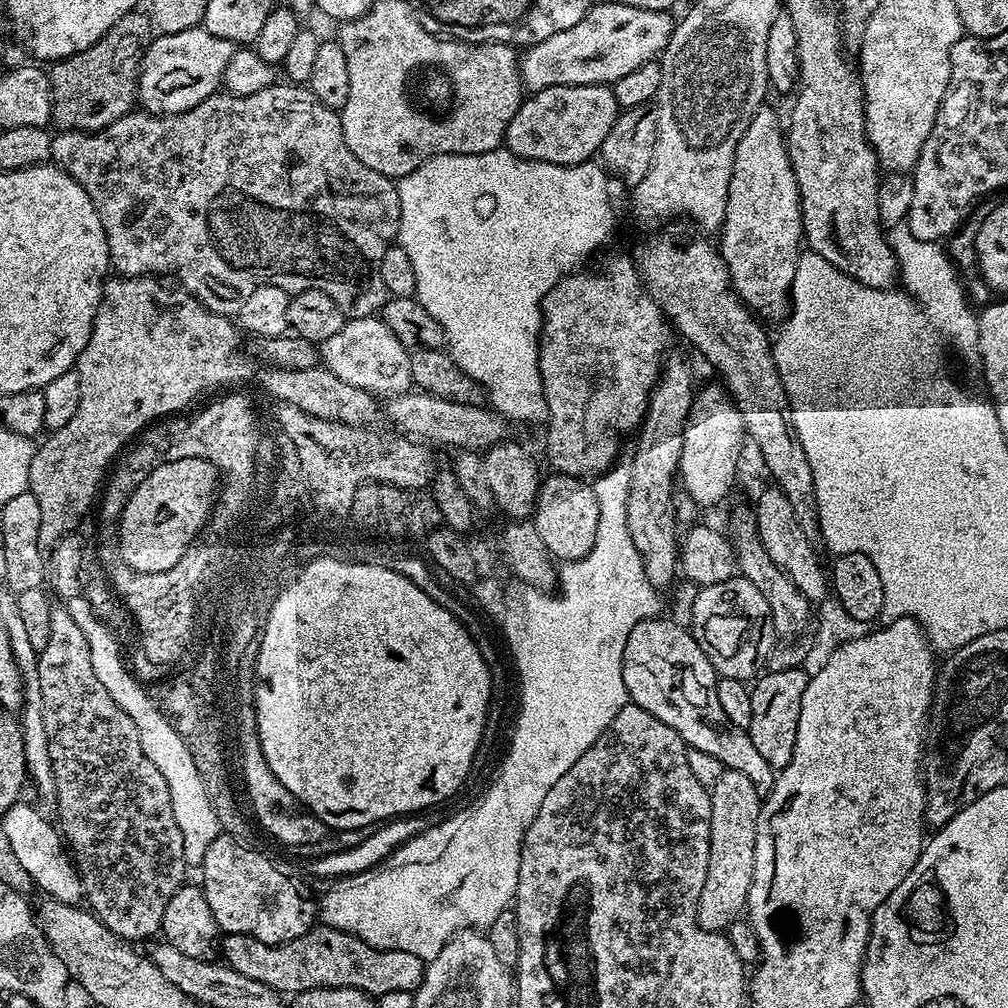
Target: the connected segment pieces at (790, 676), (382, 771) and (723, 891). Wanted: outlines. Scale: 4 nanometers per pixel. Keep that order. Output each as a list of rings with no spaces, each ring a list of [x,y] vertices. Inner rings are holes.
[[[797,666],[777,672],[765,671],[750,688],[752,713],[750,714],[748,736],[754,742],[754,747],[758,749],[758,754],[762,754],[762,758],[766,758],[766,762],[770,762],[770,766],[774,770],[786,767],[794,754],[798,714],[802,706],[802,694],[806,690],[809,678],[809,673],[803,672],[804,670],[803,667]]]
[[[324,556],[309,560],[276,593],[266,613],[260,649],[256,652],[256,683],[252,685],[254,717],[266,766],[274,770],[274,778],[278,778],[278,782],[282,782],[282,786],[286,786],[286,790],[290,790],[290,794],[294,794],[294,798],[329,830],[358,828],[423,813],[423,808],[432,808],[461,791],[486,724],[491,678],[488,664],[458,618],[414,586],[410,578],[382,565],[338,562]]]
[[[726,770],[710,789],[710,866],[706,866],[706,886],[698,898],[696,921],[707,932],[724,932],[741,919],[748,907],[750,882],[754,874],[754,834],[762,797],[746,774]]]

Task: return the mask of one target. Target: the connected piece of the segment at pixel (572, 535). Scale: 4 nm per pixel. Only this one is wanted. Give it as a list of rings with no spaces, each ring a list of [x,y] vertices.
[[[563,474],[551,475],[545,475],[540,481],[536,510],[530,519],[538,530],[538,538],[546,542],[546,550],[553,558],[560,562],[577,560],[590,554],[594,546],[594,538],[598,534],[598,498],[587,479]]]

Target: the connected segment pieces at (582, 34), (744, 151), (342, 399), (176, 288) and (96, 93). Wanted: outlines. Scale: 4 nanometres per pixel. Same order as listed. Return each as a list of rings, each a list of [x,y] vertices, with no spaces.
[[[593,3],[586,18],[570,30],[550,34],[542,42],[531,45],[519,57],[520,78],[529,93],[540,92],[550,86],[611,85],[618,78],[638,70],[648,60],[655,60],[670,42],[674,27],[673,13],[642,10],[638,6]]]
[[[761,106],[756,111],[754,118],[750,118],[750,126],[746,126],[746,134],[738,138],[718,247],[740,301],[757,317],[780,322],[790,311],[804,221],[800,215],[800,188],[788,157],[786,132],[775,110],[768,107]]]
[[[268,366],[260,376],[260,384],[280,404],[298,406],[311,416],[317,416],[330,422],[342,422],[343,424],[358,424],[372,426],[376,419],[382,416],[377,399],[371,392],[362,390],[358,386],[350,386],[350,382],[342,382],[338,374],[334,374],[326,367],[311,368],[310,370],[290,370],[289,368],[277,368]]]
[[[116,274],[111,278],[105,279],[104,292],[100,296],[100,305],[92,323],[92,333],[82,350],[82,354],[76,360],[76,367],[74,369],[78,374],[78,383],[82,385],[82,398],[78,398],[78,410],[75,412],[74,418],[70,418],[70,422],[66,422],[66,426],[55,429],[49,435],[52,437],[41,448],[39,445],[33,451],[32,461],[30,462],[28,491],[37,499],[39,513],[41,514],[41,524],[38,526],[38,542],[36,543],[40,549],[51,550],[55,548],[57,542],[62,537],[71,536],[77,531],[76,527],[79,526],[80,519],[91,508],[93,511],[94,505],[98,500],[98,489],[101,487],[110,465],[124,451],[129,441],[137,434],[143,432],[149,424],[159,421],[161,418],[171,417],[173,414],[183,413],[185,411],[183,408],[195,396],[202,395],[207,388],[220,388],[223,384],[234,384],[230,386],[236,386],[239,380],[248,380],[251,378],[253,357],[251,355],[248,357],[240,349],[239,335],[241,336],[241,333],[238,331],[237,325],[229,317],[220,316],[218,313],[209,310],[206,306],[202,306],[202,302],[198,302],[186,289],[181,288],[175,279],[165,278],[160,274],[150,276],[122,276]]]
[[[140,10],[128,12],[94,46],[65,60],[55,61],[47,69],[52,87],[53,125],[69,132],[97,132],[133,111],[137,103],[136,83],[140,77],[142,49],[154,39],[154,25]]]

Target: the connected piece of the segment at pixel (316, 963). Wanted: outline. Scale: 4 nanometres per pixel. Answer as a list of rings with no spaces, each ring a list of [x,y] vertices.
[[[313,926],[306,934],[284,944],[258,942],[246,934],[227,933],[219,941],[218,952],[229,968],[254,978],[281,994],[295,994],[315,988],[357,988],[373,998],[390,990],[415,993],[424,978],[426,961],[406,950],[372,948],[357,936],[327,926]]]

